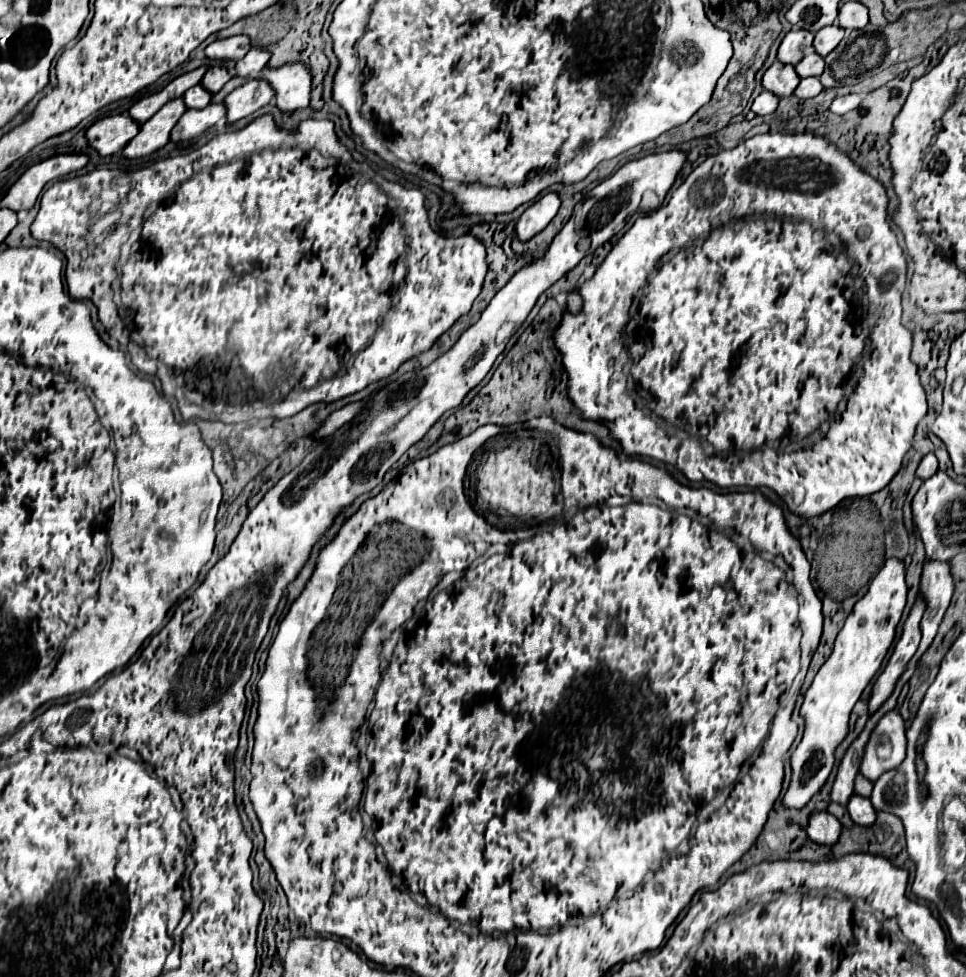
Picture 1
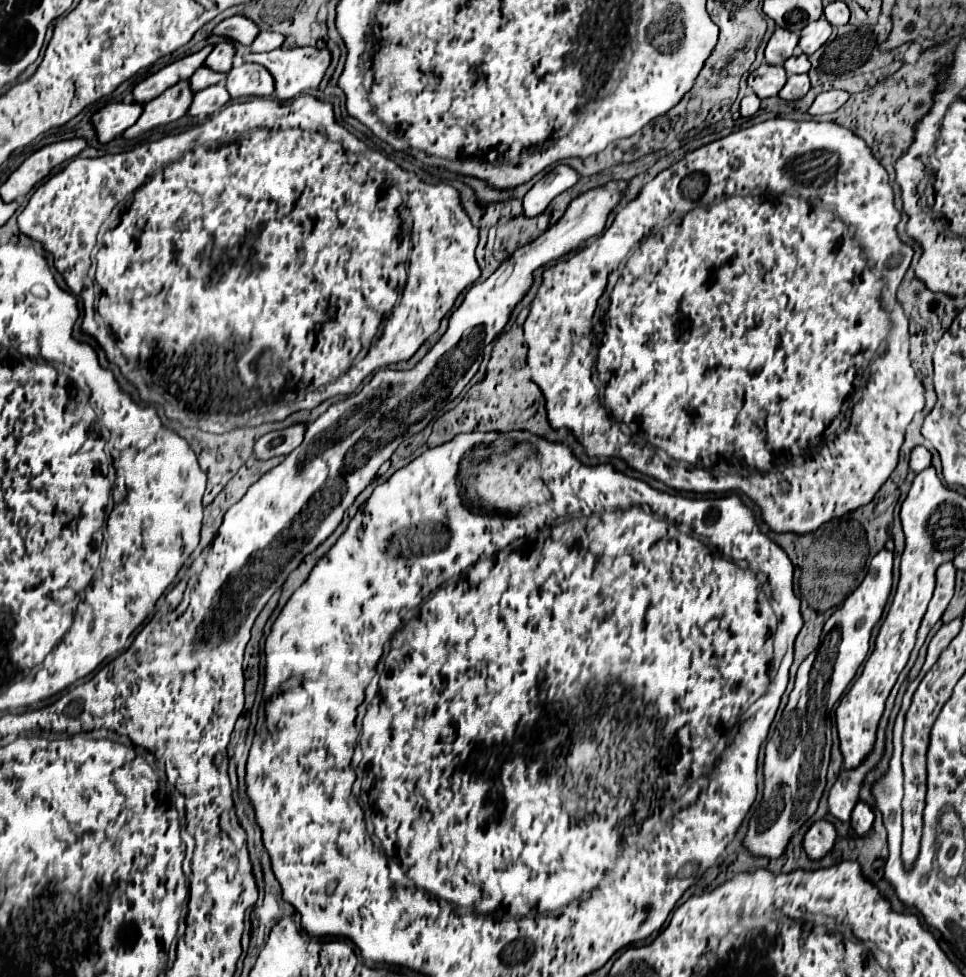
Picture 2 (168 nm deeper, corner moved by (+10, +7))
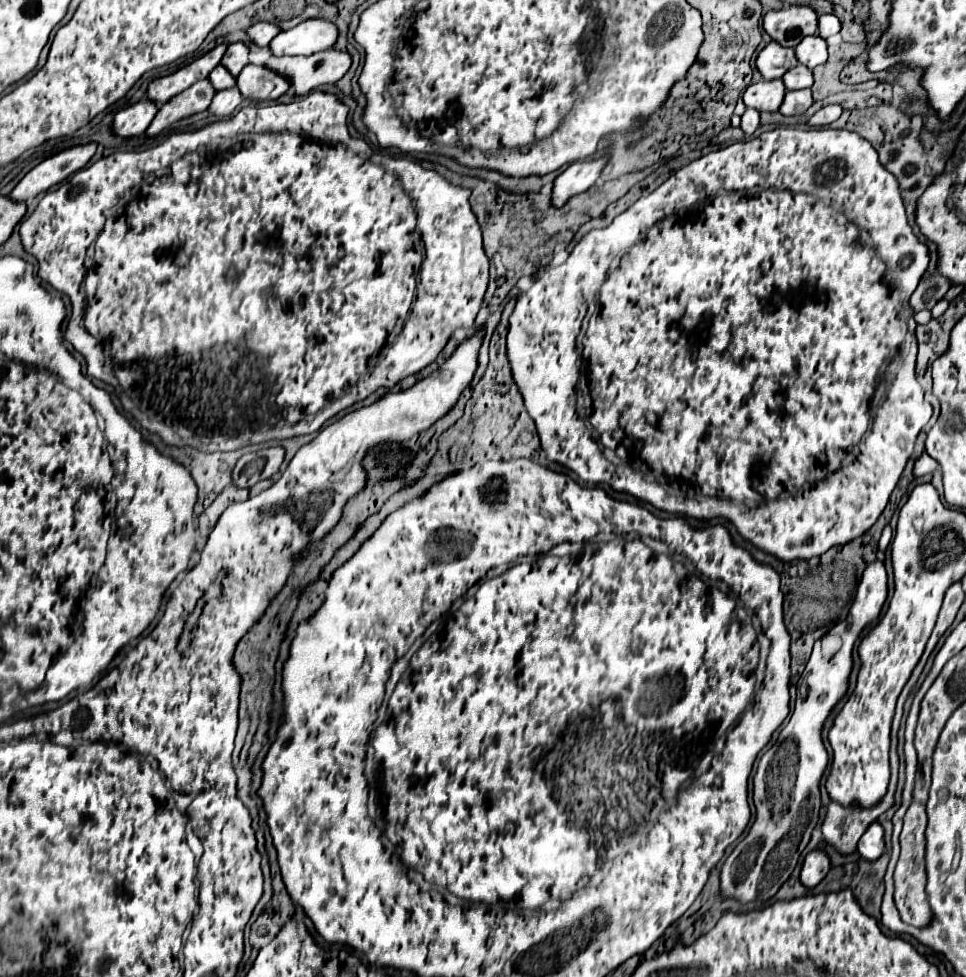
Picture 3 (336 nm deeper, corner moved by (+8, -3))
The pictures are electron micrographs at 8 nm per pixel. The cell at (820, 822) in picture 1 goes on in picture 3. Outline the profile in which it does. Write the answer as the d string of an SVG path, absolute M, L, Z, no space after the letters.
M813 850L811 854L807 854L807 858L805 858L805 862L803 862L799 880L801 880L801 884L803 884L805 888L813 888L813 886L817 886L817 884L827 876L829 868L831 868L831 866L829 866L827 854L821 852L821 850Z

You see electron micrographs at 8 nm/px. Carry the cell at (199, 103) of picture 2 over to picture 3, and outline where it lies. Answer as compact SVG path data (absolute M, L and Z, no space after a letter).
M229 88L229 90L219 90L213 98L213 104L209 106L211 112L215 112L217 116L231 116L239 104L243 102L243 96L239 92L239 88Z

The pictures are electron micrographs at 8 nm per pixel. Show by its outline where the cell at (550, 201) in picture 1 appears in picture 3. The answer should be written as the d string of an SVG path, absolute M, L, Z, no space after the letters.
M605 154L603 158L595 158L595 160L573 162L553 182L553 206L561 206L571 196L577 196L577 194L585 192L587 188L591 188L597 182L597 178L601 176L607 162L609 162L609 154Z

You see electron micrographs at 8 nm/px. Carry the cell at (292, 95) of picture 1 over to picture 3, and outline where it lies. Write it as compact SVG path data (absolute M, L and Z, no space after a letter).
M323 50L311 56L271 56L265 66L289 76L295 94L303 96L323 84L341 80L351 66L351 56L343 50Z

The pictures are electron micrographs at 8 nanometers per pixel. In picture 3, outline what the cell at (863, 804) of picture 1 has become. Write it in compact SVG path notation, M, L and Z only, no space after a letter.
M871 824L869 826L869 830L865 832L865 836L859 840L859 848L857 850L869 862L875 862L885 852L881 824Z

